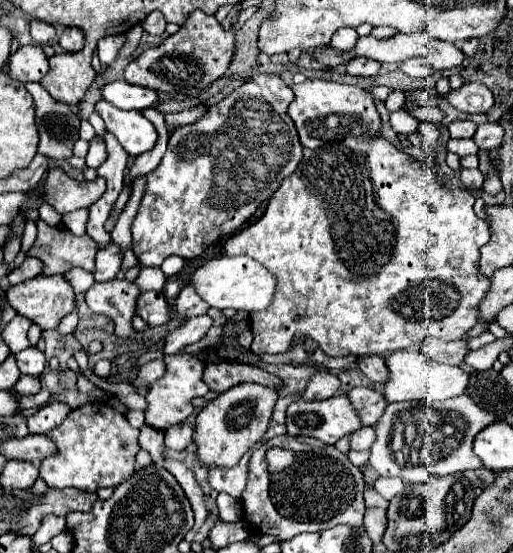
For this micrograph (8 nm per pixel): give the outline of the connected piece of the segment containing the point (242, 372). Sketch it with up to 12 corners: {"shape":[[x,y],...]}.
{"shape":[[208,363],[202,379],[214,393],[240,383],[284,387],[280,377],[242,363]]}

